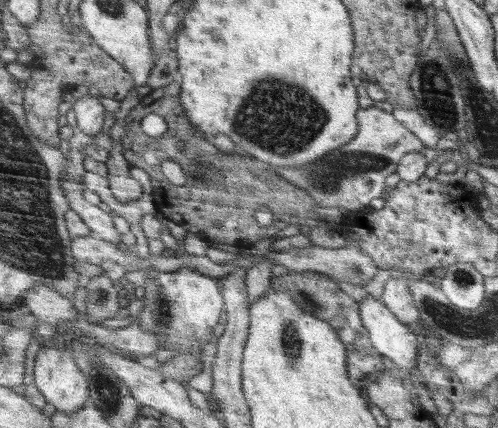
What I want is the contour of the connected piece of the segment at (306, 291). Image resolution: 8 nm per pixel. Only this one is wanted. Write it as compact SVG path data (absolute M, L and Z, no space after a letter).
M291 270L286 275L273 277L270 279L271 289L275 292L286 292L296 304L300 305L300 309L305 312L311 312L313 316L319 320L324 320L327 324L331 324L340 337L340 340L348 347L348 369L349 378L354 383L364 385L365 376L367 374L384 373L383 356L372 344L371 334L364 327L363 320L360 316L360 304L353 300L348 293L324 273L306 273Z

